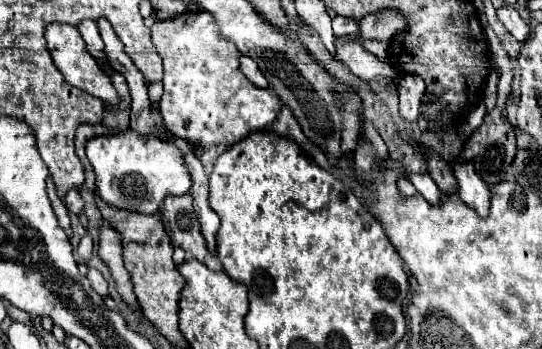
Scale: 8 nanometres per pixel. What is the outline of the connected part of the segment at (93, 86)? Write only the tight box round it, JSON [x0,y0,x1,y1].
[45,24,119,104]

